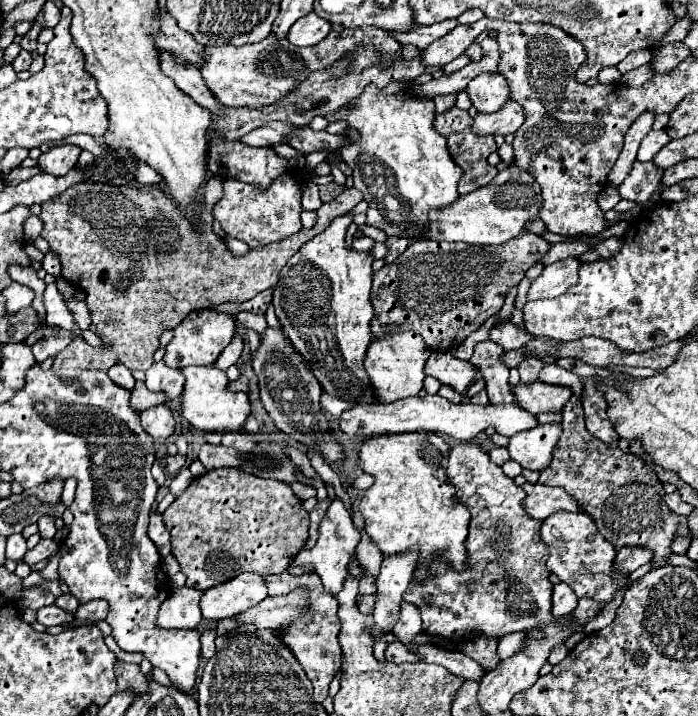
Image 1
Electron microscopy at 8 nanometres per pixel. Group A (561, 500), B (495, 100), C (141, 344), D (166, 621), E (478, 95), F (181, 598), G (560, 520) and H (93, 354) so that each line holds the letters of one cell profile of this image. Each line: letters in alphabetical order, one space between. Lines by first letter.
A
B E
C H
D F
G

